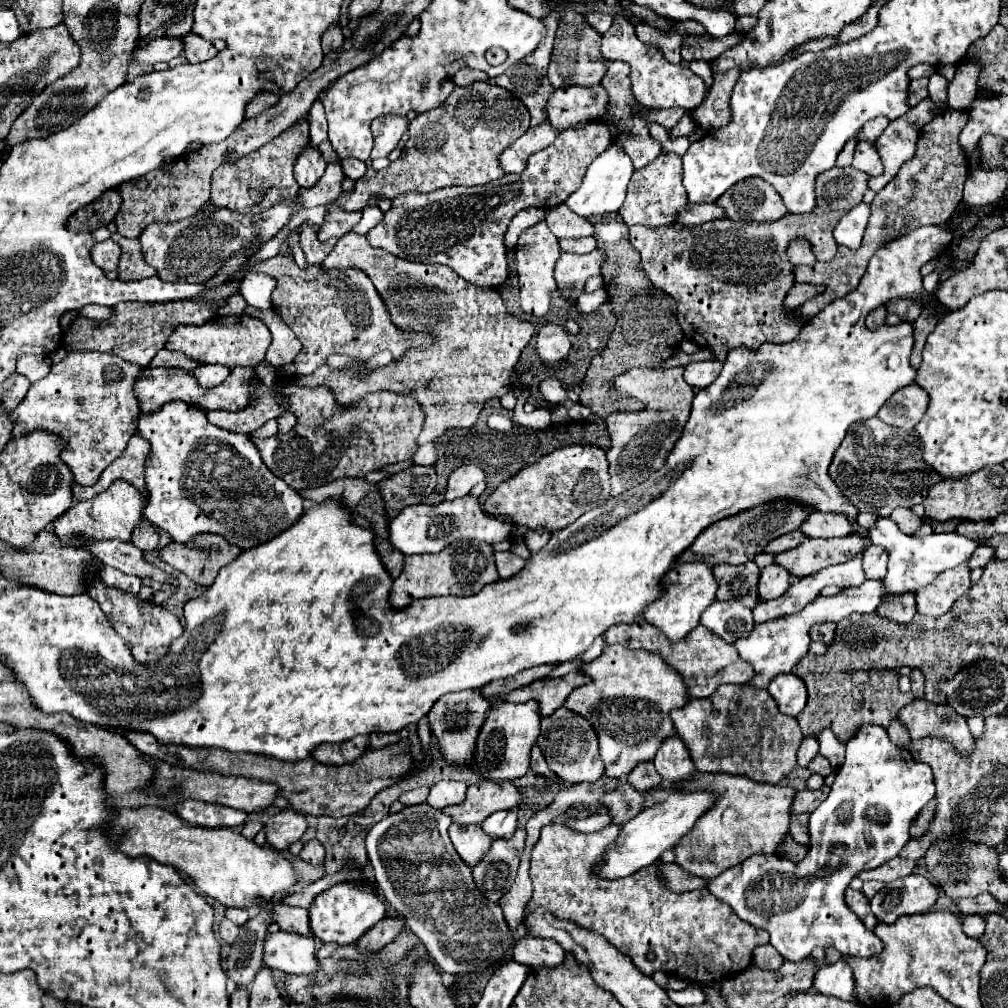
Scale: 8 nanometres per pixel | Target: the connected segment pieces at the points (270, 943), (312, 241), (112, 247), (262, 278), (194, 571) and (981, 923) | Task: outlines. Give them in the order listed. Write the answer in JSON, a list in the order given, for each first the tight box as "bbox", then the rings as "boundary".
[{"bbox":[263,930,319,976],"boundary":[[[283,930],[267,936],[263,960],[267,966],[275,970],[297,976],[313,974],[319,970],[315,940],[299,934],[289,934]]]},{"bbox":[301,224,327,264],"boundary":[[[303,224],[303,232],[301,232],[301,248],[307,256],[309,264],[321,264],[327,256],[327,244],[317,240],[317,228],[313,224]]]},{"bbox":[91,238,119,270],"boundary":[[[111,238],[105,242],[99,242],[91,248],[91,260],[101,268],[101,270],[117,270],[119,264],[119,244],[113,242]]]},{"bbox":[239,272,275,310],"boundary":[[[245,272],[239,294],[247,300],[247,304],[259,308],[259,310],[269,310],[271,308],[271,292],[275,290],[275,278],[269,274],[261,272]]]},{"bbox":[159,534,239,586],"boundary":[[[217,534],[197,536],[189,544],[171,542],[169,546],[159,550],[159,558],[165,564],[183,572],[201,586],[211,586],[215,582],[217,572],[225,564],[233,562],[239,554],[239,546],[227,544],[225,538]]]},{"bbox":[963,914,985,938],"boundary":[[[979,914],[965,916],[965,920],[963,920],[963,930],[965,930],[967,936],[979,938],[979,936],[985,932],[985,918],[979,916]]]}]

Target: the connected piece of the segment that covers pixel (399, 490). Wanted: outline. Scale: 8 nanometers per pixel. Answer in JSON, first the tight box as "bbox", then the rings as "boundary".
{"bbox":[377,464,435,518],"boundary":[[[417,464],[381,480],[377,486],[385,502],[387,516],[395,518],[405,506],[421,504],[435,490],[435,482],[435,468]]]}

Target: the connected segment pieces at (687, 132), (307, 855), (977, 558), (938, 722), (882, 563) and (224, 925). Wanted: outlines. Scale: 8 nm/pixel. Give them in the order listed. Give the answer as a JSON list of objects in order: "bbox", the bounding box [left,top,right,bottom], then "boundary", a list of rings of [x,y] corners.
[{"bbox":[669,110,705,140],"boundary":[[[685,110],[681,122],[679,122],[673,130],[669,130],[669,138],[675,140],[675,138],[679,138],[679,136],[693,136],[693,134],[697,134],[697,136],[701,138],[701,136],[705,134],[705,130],[701,130],[701,128],[691,120],[691,110]]]},{"bbox":[301,840,325,864],"boundary":[[[311,840],[311,842],[307,842],[305,846],[303,846],[303,850],[301,850],[301,860],[305,860],[305,862],[311,862],[311,864],[323,864],[323,860],[325,860],[325,850],[323,850],[323,846],[321,846],[321,842],[319,840]]]},{"bbox":[969,546,995,570],"boundary":[[[979,546],[973,552],[973,556],[969,560],[969,566],[971,566],[971,570],[973,568],[985,568],[993,558],[995,558],[995,548],[991,548],[991,546]]]},{"bbox":[897,698,975,756],"boundary":[[[917,698],[901,708],[897,720],[909,730],[911,740],[943,738],[949,740],[961,756],[971,756],[975,748],[975,738],[969,732],[967,718],[959,716],[951,706],[931,704],[925,698]]]},{"bbox":[863,544,887,580],"boundary":[[[871,544],[871,546],[867,548],[867,552],[865,552],[863,568],[865,568],[867,578],[881,580],[881,578],[887,574],[887,552],[883,552],[883,548]]]},{"bbox":[219,920,239,944],"boundary":[[[223,920],[223,922],[219,924],[219,934],[221,934],[221,938],[223,938],[225,942],[229,942],[229,944],[235,942],[237,930],[239,930],[239,928],[237,928],[231,920]]]}]

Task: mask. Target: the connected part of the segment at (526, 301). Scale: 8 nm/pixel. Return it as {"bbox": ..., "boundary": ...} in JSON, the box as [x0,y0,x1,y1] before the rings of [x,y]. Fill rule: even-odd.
{"bbox":[515,222,561,316],"boundary":[[[545,222],[535,224],[527,232],[523,232],[517,240],[515,246],[515,258],[517,258],[517,274],[519,274],[519,288],[521,288],[521,308],[527,314],[533,316],[543,316],[549,310],[549,300],[551,294],[557,290],[555,278],[553,278],[553,268],[555,262],[561,256],[561,248],[557,238],[551,234]]]}

